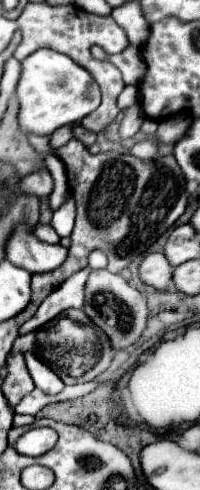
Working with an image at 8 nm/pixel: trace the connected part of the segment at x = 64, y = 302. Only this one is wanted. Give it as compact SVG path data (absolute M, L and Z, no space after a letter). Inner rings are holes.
M85 267L85 269L77 271L73 277L69 277L67 281L63 281L63 285L59 285L59 289L55 289L55 293L51 293L43 301L43 305L39 307L35 317L21 327L21 333L29 333L41 325L45 325L47 321L55 319L59 313L63 313L67 309L79 309L85 299L85 283L87 283L89 271L91 271L91 267Z

